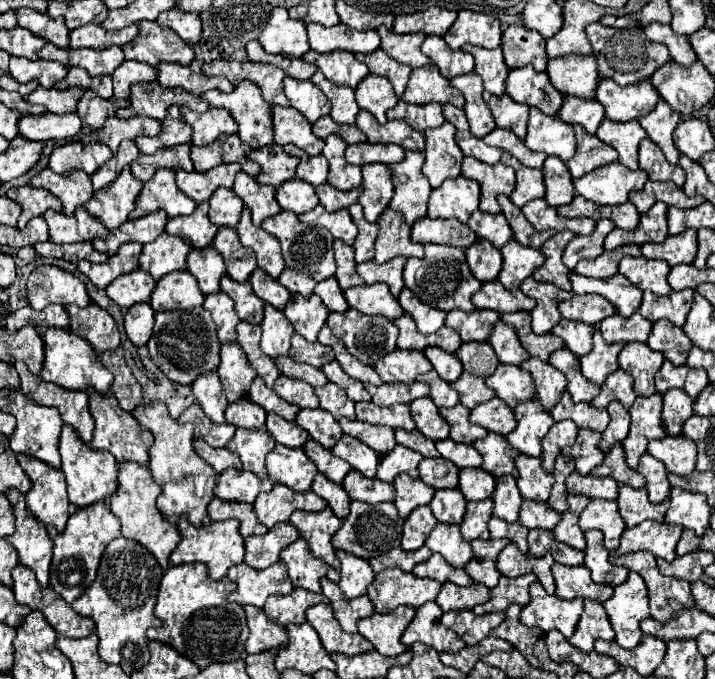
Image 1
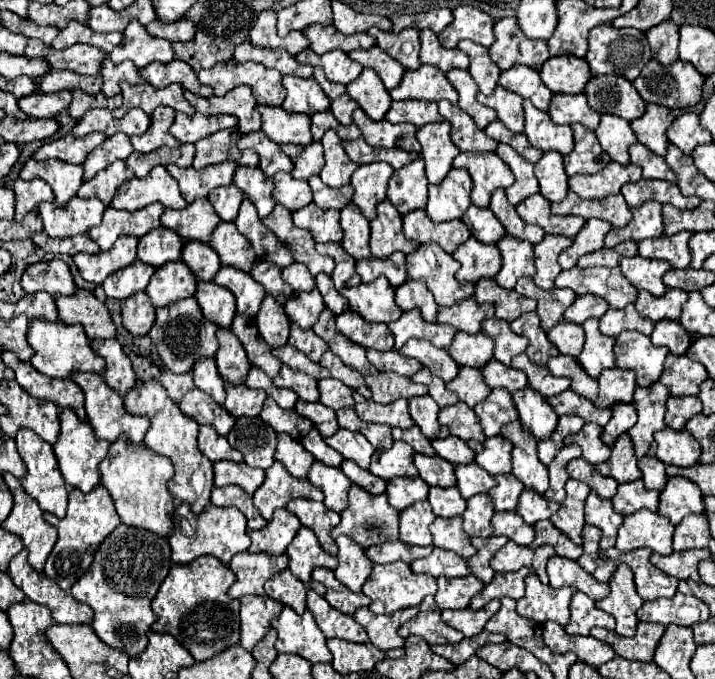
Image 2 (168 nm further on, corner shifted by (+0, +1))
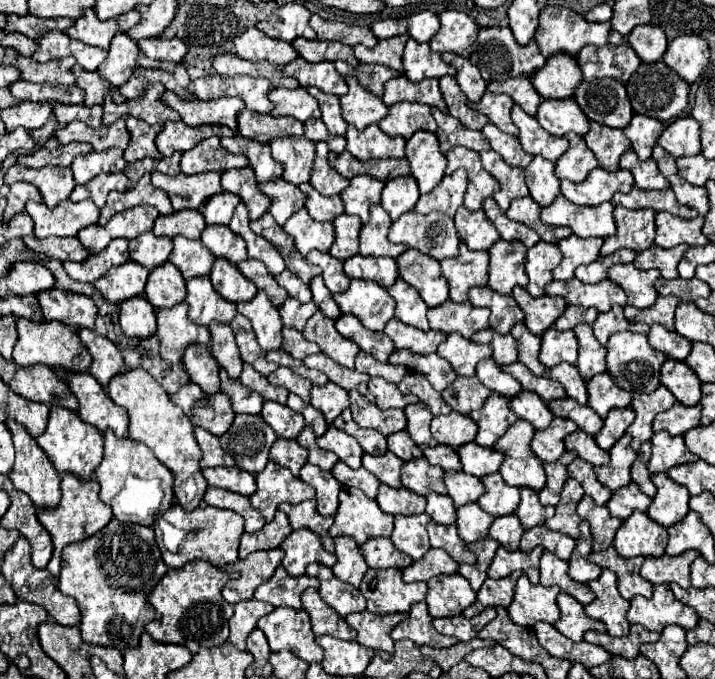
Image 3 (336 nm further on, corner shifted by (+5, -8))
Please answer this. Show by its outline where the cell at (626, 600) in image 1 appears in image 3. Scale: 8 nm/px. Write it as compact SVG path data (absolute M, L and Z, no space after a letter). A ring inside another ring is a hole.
M603 570L601 576L587 586L595 594L595 598L585 606L585 612L591 618L601 620L611 636L627 636L631 626L625 618L629 602L617 592L617 576L611 570Z

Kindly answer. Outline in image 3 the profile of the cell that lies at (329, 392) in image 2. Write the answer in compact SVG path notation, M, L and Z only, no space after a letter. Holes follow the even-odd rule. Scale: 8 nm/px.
M333 382L325 386L311 388L311 404L325 414L325 420L331 424L345 408L349 408L349 394Z

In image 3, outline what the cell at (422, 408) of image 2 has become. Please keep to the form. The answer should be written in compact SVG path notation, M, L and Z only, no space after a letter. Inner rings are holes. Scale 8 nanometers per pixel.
M423 402L409 404L405 408L405 416L407 416L407 432L411 434L415 444L419 444L419 446L437 446L437 440L429 432L429 424L431 424L433 414Z

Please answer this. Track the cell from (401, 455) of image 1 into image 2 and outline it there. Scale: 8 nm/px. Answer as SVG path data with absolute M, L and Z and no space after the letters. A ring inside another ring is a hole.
M394 441L394 445L386 451L376 451L372 455L372 465L370 465L370 473L374 473L376 477L390 481L394 477L406 475L406 477L414 477L418 475L414 463L412 463L412 455L416 451L412 451L412 447L408 447L408 443L404 441Z

